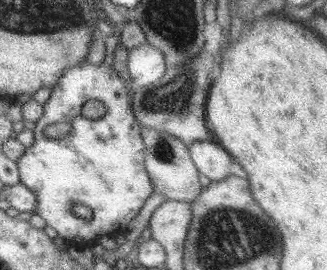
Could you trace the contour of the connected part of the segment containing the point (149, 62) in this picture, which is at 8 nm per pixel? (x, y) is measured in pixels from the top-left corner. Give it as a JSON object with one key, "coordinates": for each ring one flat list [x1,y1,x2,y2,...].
{"coordinates":[[148,41,130,54,130,67,134,81,140,87,152,88,168,71,165,53]]}

